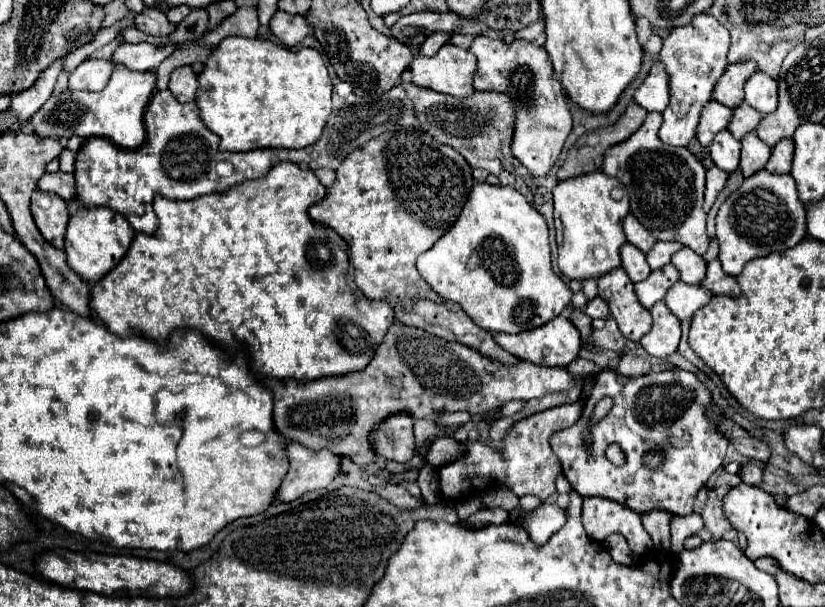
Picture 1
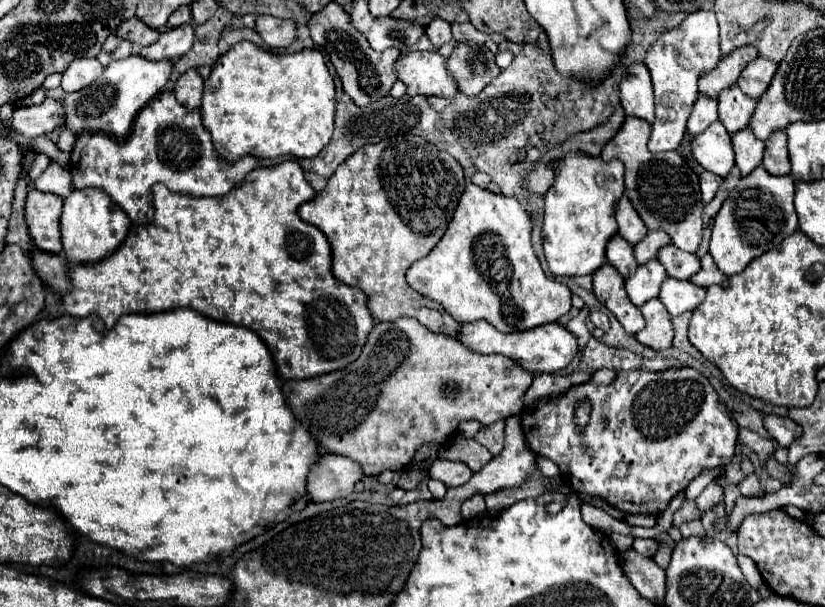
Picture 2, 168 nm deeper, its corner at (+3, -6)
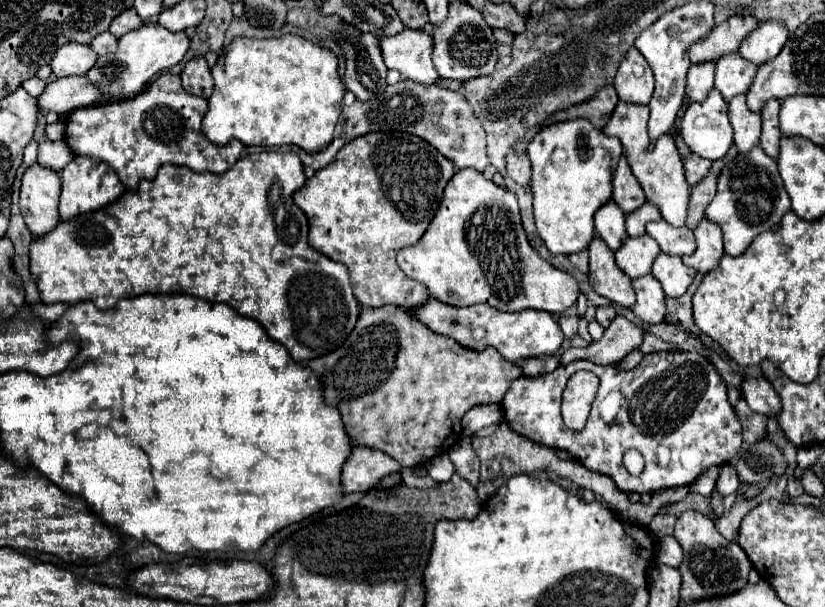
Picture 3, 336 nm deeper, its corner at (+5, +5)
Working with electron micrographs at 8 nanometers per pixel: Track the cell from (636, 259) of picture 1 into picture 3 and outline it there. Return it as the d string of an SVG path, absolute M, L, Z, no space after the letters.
M610 201L610 205L604 205L604 209L600 209L594 217L598 237L604 239L604 243L612 251L618 251L622 247L622 243L628 239L624 219L626 219L624 213L620 213L620 209L616 209L614 201Z

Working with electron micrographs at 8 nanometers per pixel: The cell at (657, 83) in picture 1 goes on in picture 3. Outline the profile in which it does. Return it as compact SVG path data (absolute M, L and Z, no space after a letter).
M636 47L628 49L626 57L620 61L620 67L614 79L614 89L620 101L648 105L654 91L654 77L642 53Z

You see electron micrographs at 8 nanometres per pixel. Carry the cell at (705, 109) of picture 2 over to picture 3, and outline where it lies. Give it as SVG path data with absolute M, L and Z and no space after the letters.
M692 65L688 71L686 97L690 103L704 101L714 89L714 65Z

